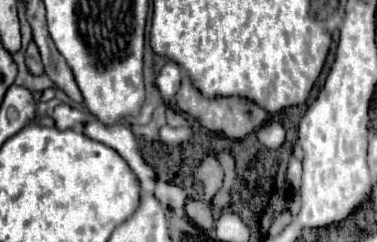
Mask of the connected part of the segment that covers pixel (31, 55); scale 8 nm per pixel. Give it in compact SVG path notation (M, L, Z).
M30 42L28 50L26 50L26 66L28 66L28 72L34 74L34 76L40 76L44 72L44 66L42 66L42 60L40 60L40 52L38 52L34 42Z

